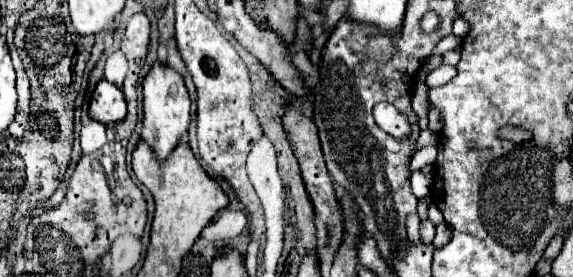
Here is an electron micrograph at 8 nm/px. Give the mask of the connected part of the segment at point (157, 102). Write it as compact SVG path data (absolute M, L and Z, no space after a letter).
M154 63L150 73L144 79L144 127L142 127L142 139L150 145L158 161L164 161L174 147L180 143L180 139L188 133L190 125L190 97L184 87L182 77L160 63Z

